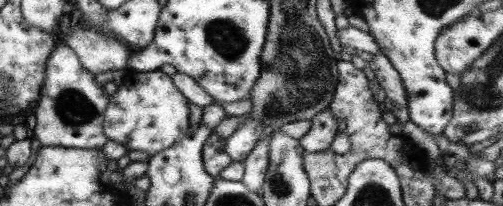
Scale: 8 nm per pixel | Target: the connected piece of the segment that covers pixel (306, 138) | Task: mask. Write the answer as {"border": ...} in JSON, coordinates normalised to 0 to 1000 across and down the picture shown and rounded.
{"border":[[[650,529],[616,583],[612,641],[592,680],[592,704],[602,718],[608,752],[652,748],[652,709],[670,650],[670,602],[664,563],[648,539]]]}

